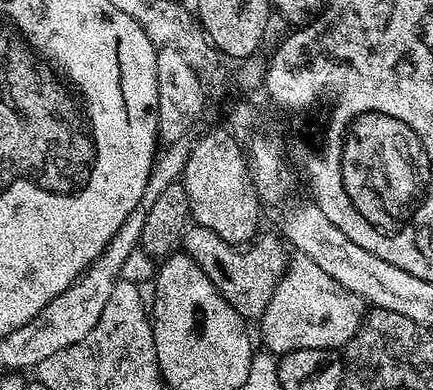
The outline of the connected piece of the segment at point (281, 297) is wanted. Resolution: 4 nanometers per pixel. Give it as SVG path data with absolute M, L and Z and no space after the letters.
M294 253L289 256L286 273L276 285L276 293L272 293L272 301L268 301L260 316L261 346L278 357L300 349L342 349L364 325L367 311L367 304L360 297L332 281L312 257Z

